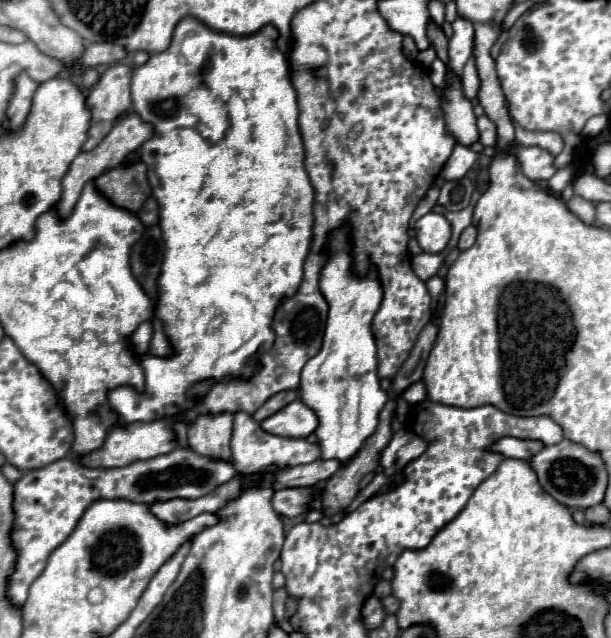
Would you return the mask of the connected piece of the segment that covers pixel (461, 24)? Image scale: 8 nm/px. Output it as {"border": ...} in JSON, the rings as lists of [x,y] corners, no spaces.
{"border":[[[457,17],[453,23],[453,37],[449,39],[449,63],[447,67],[461,75],[463,65],[467,59],[473,55],[473,45],[475,45],[475,33],[473,33],[473,23],[469,19]]]}

